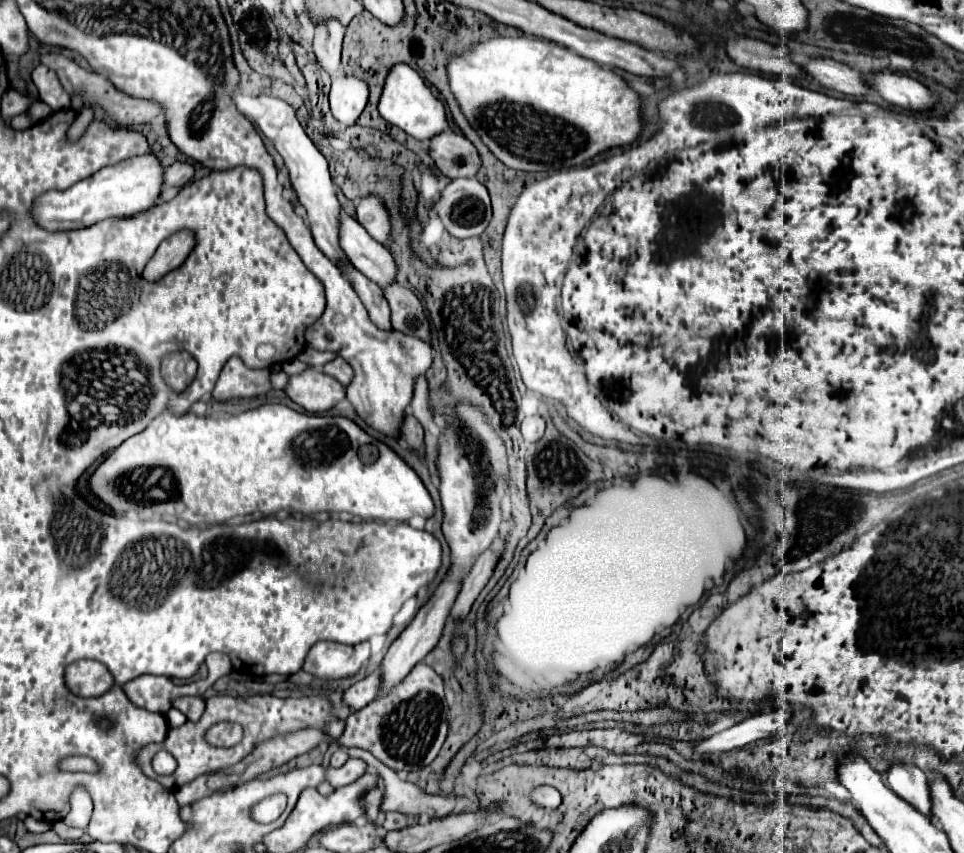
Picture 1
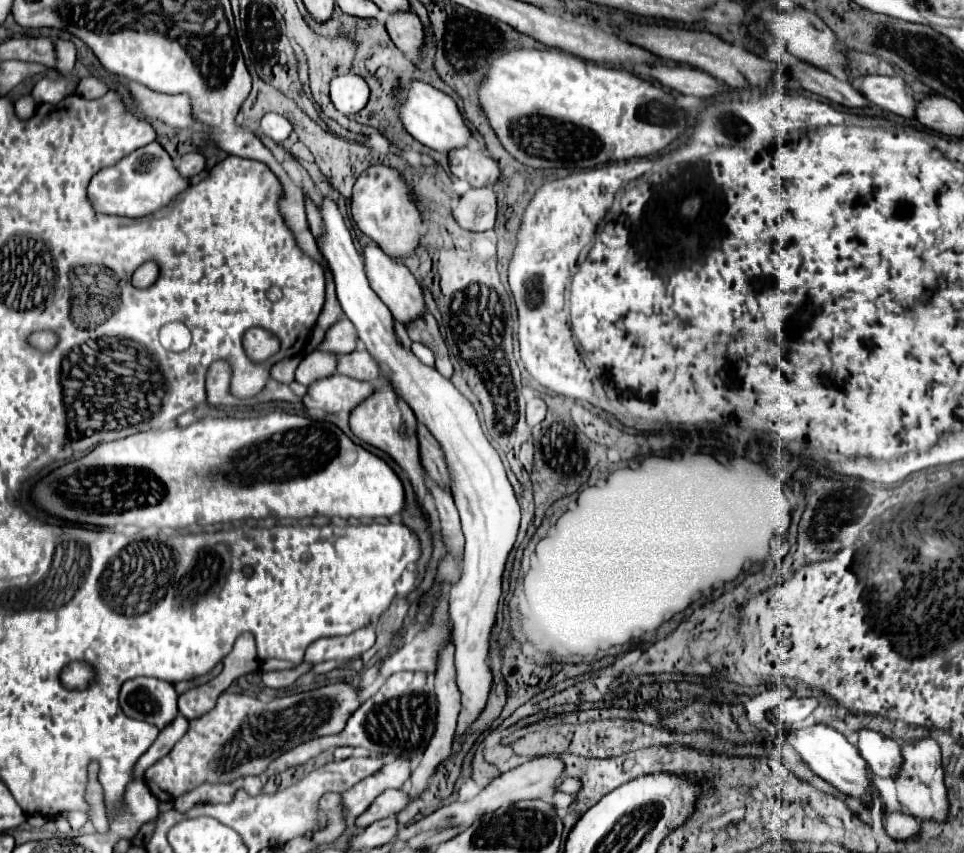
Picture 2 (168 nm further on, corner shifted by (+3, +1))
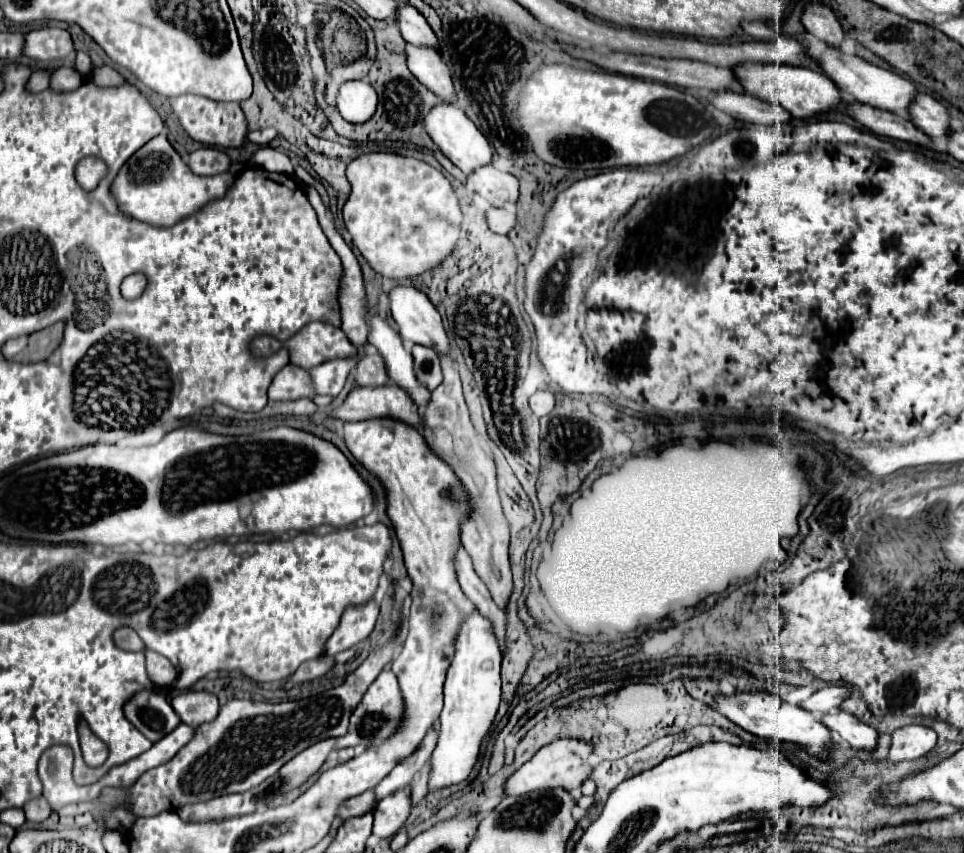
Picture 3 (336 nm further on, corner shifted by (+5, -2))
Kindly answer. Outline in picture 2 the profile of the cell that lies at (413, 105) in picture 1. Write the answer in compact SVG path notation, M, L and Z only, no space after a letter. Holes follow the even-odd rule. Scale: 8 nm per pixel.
M414 80L408 84L406 96L400 102L400 106L396 108L396 112L398 112L400 122L408 130L408 134L432 150L448 152L456 146L466 146L470 140L470 130L464 124L464 118L458 112L456 102L448 94L444 94L444 92L432 88L430 84L424 84L420 80Z

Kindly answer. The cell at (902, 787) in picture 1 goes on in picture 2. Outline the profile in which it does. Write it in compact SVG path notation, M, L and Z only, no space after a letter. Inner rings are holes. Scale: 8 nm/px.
M872 730L858 732L858 750L868 762L872 772L880 778L894 780L902 770L904 758L900 754L900 744Z

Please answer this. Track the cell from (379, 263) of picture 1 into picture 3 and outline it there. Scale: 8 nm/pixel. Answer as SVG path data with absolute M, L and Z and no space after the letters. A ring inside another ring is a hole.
M414 287L392 289L390 291L390 311L398 325L398 333L406 343L418 343L418 345L432 347L438 355L452 355L452 345L446 335L446 329L442 325L442 317L422 291L414 289Z

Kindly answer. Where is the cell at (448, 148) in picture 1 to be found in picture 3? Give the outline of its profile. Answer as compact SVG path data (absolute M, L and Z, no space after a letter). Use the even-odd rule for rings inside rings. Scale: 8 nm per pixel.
M494 165L476 169L472 173L476 193L486 199L492 207L504 207L518 201L518 179L510 173L498 171Z

